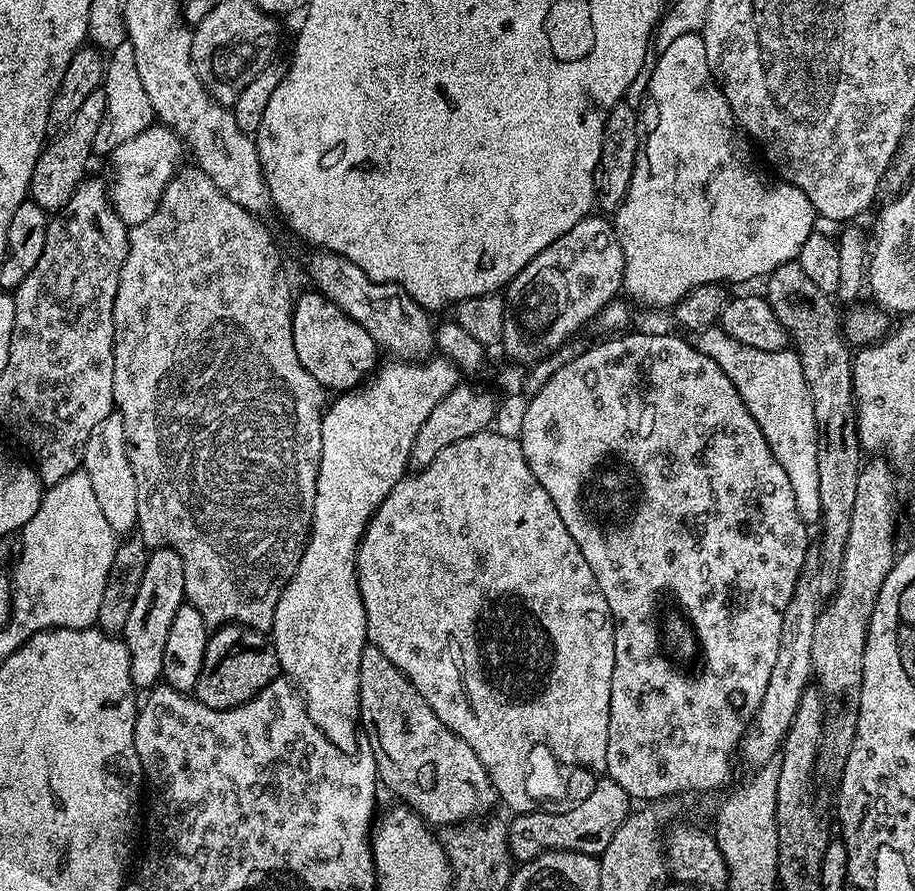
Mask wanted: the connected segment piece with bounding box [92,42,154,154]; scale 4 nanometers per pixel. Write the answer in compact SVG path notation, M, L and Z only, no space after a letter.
M125 42L107 53L102 91L106 94L106 110L102 114L102 126L98 126L98 134L94 134L92 151L110 154L122 146L122 142L130 142L130 138L142 134L142 130L151 128L154 123L150 94L146 94L146 86L142 86L142 78L138 75L138 61L134 58L132 44Z

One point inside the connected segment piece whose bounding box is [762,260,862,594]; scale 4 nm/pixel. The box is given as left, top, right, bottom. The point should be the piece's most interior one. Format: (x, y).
(807, 313)

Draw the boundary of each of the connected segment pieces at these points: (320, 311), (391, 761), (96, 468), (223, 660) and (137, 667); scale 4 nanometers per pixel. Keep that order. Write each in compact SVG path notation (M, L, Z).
M319 290L304 292L295 297L292 305L292 337L294 351L298 353L298 362L314 374L314 378L326 390L343 394L353 391L365 383L375 373L381 363L381 349L376 347L374 338L354 322L354 318L342 311Z
M371 646L362 650L362 660L358 662L358 694L358 724L363 739L364 736L368 739L367 751L374 754L379 783L383 787L385 784L400 799L397 801L403 802L432 826L455 826L493 811L492 803L495 805L498 797L482 762L478 762L478 754L474 754L474 750L470 750L470 746L466 746L466 742L462 742L462 738L458 738L458 734L454 734L454 730L447 728L442 718L430 710L426 698L414 690L410 678L406 678L406 674L402 674L382 650Z
M112 411L94 430L90 430L90 438L86 438L84 462L82 470L90 474L90 482L94 486L94 495L98 497L98 507L106 522L110 522L110 530L117 537L124 538L137 531L138 522L138 482L134 482L134 470L128 457L128 439L124 423L119 411Z
M225 624L208 637L206 658L202 658L202 674L198 674L194 696L214 710L230 710L253 700L280 675L278 654L265 633L244 624Z
M158 548L148 553L146 574L142 574L142 586L138 586L138 598L134 598L134 606L130 609L130 619L126 621L122 633L124 644L130 650L130 678L133 685L140 690L151 690L161 683L164 671L162 658L166 658L166 638L170 635L170 626L174 626L174 614L186 603L184 599L184 567L182 558L172 548Z

